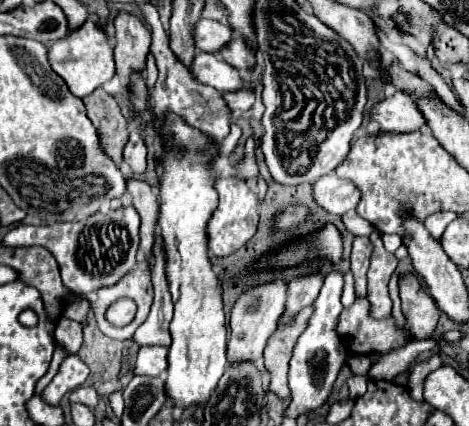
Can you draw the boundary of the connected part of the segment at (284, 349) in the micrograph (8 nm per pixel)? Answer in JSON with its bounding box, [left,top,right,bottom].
[265,305,313,399]

